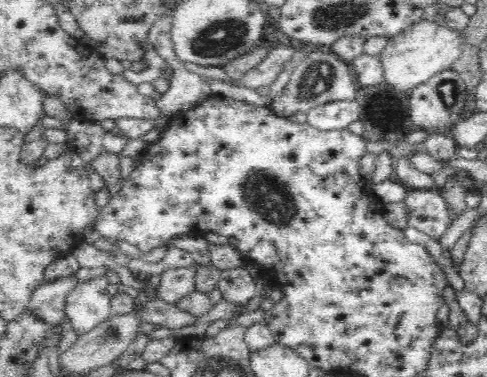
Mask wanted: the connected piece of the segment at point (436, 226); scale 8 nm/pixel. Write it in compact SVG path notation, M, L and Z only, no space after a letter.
M436 188L410 190L404 201L409 210L408 225L425 232L437 243L451 223L463 217L463 212L453 212L455 208Z

